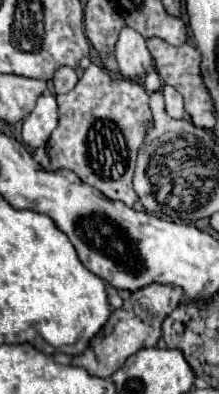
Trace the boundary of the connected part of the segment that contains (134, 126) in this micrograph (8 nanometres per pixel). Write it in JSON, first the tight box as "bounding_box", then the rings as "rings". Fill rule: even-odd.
{"bounding_box":[47,63,151,207],"rings":[[[91,63],[79,83],[65,95],[57,95],[59,105],[59,125],[51,133],[47,141],[47,153],[51,157],[51,169],[69,169],[73,171],[83,183],[99,189],[105,197],[123,201],[127,207],[133,207],[137,201],[137,193],[133,191],[133,171],[137,151],[143,143],[145,131],[151,125],[151,109],[149,109],[149,95],[147,91],[129,79],[111,77],[101,65]]]}

